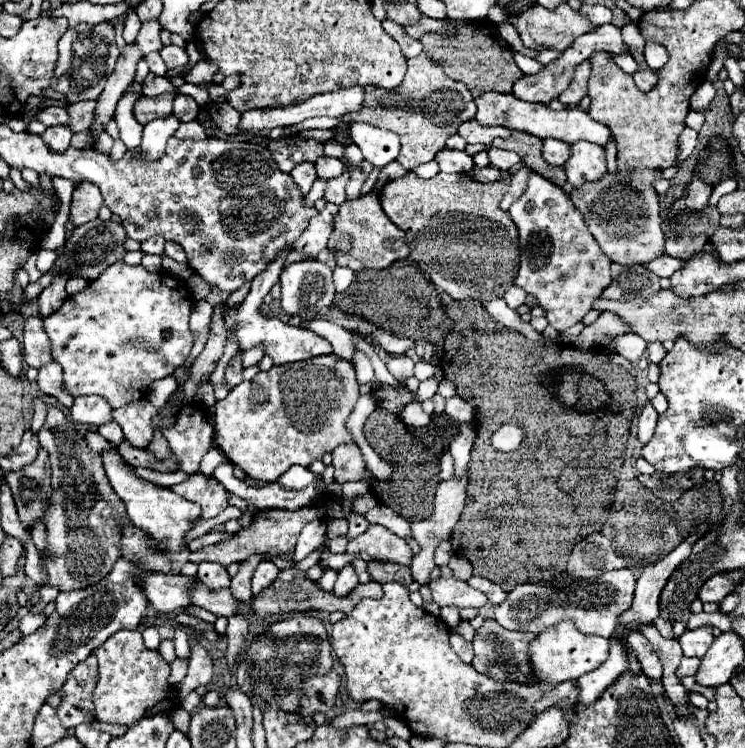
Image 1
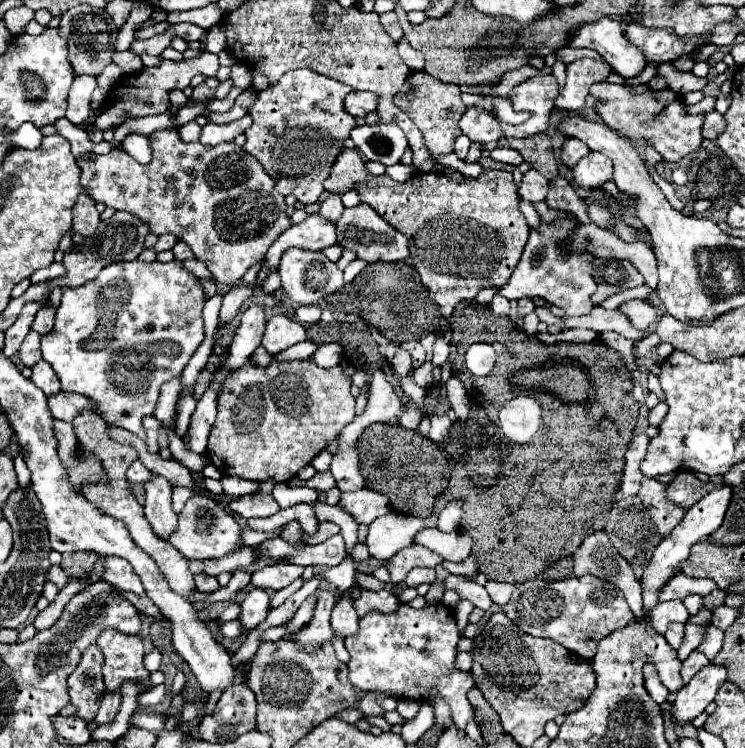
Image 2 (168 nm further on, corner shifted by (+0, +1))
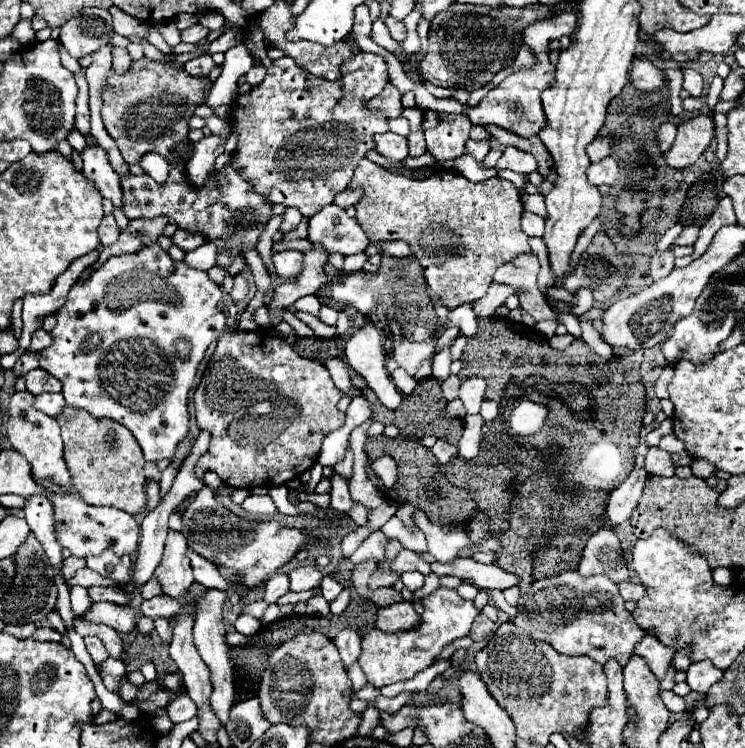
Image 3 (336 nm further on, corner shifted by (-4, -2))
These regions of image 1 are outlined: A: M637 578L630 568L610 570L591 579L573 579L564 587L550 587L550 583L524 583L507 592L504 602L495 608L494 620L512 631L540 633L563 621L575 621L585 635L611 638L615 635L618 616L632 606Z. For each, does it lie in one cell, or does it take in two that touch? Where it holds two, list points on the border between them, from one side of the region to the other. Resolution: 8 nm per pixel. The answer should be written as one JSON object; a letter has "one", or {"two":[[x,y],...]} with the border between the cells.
{"A":"one"}

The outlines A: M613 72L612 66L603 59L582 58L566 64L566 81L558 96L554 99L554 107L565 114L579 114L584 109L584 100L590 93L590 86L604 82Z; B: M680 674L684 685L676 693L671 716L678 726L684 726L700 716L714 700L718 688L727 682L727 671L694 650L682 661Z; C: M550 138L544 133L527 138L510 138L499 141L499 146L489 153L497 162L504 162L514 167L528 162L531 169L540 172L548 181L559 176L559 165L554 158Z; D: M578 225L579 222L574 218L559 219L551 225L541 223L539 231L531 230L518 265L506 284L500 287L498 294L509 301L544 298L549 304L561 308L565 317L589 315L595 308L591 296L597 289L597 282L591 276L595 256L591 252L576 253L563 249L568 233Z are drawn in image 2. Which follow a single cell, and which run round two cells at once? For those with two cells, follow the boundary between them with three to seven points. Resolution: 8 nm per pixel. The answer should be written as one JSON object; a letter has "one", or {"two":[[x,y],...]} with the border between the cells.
{"A":"one","B":{"two":[[711,663],[702,667],[684,683]]},"C":{"two":[[499,145],[503,144],[512,147],[525,160]]},"D":"one"}

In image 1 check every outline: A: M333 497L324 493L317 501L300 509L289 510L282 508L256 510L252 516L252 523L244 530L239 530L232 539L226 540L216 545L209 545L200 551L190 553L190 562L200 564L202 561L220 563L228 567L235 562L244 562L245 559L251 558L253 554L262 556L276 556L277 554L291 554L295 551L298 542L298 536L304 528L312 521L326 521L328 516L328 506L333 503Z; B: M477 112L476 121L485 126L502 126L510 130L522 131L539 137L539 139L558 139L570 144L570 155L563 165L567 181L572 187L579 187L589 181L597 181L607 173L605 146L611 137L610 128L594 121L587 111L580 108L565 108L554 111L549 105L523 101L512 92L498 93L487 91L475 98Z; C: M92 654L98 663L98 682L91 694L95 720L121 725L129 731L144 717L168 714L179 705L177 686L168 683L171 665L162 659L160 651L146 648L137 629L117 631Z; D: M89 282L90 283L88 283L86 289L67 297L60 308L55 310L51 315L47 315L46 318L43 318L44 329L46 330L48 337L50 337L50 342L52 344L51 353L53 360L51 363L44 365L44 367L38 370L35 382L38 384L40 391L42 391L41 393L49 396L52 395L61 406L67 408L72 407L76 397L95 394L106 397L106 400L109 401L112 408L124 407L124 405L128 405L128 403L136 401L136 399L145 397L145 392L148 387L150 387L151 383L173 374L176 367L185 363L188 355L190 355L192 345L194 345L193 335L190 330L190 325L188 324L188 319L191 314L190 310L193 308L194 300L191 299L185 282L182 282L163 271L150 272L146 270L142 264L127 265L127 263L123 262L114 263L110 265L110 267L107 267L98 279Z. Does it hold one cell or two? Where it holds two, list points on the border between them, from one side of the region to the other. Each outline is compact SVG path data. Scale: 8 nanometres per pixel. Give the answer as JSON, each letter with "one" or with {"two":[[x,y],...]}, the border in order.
{"A":"one","B":{"two":[[570,144],[576,140],[584,139],[604,146]]},"C":"one","D":{"two":[[52,360],[60,365],[64,385],[74,398]]}}

